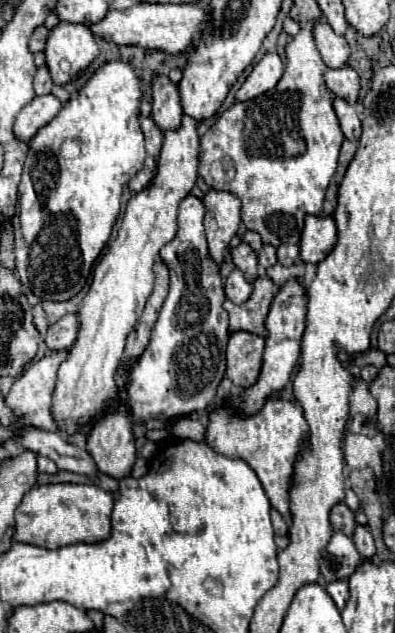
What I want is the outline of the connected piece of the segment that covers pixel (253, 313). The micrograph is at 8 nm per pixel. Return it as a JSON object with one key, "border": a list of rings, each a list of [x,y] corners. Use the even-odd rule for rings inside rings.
{"border":[[[258,277],[254,281],[252,297],[242,305],[232,305],[232,301],[224,301],[224,309],[230,317],[230,333],[234,331],[250,331],[256,335],[266,335],[264,319],[268,315],[270,303],[276,295],[276,285],[270,277]]]}

